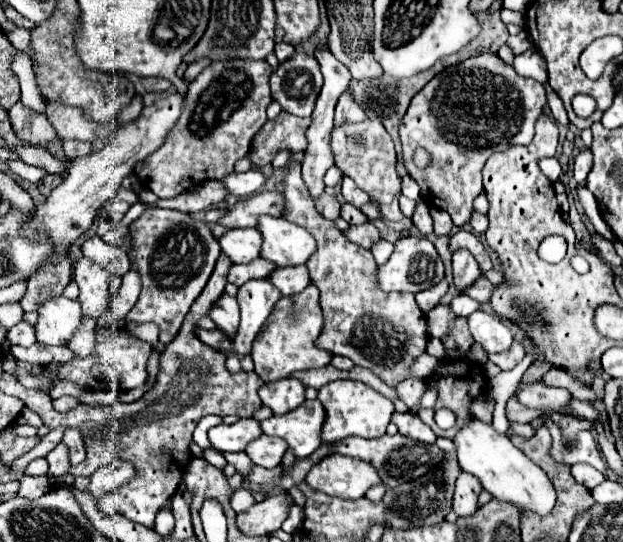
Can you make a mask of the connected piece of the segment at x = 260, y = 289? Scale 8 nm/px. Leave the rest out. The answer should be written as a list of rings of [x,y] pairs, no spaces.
[[[268,279],[248,281],[238,289],[236,299],[240,308],[240,325],[238,325],[234,339],[230,339],[233,352],[219,350],[224,357],[240,359],[240,357],[250,355],[256,333],[260,331],[260,327],[268,319],[274,303],[280,297],[282,295],[278,293],[278,289],[274,289],[274,285]]]

